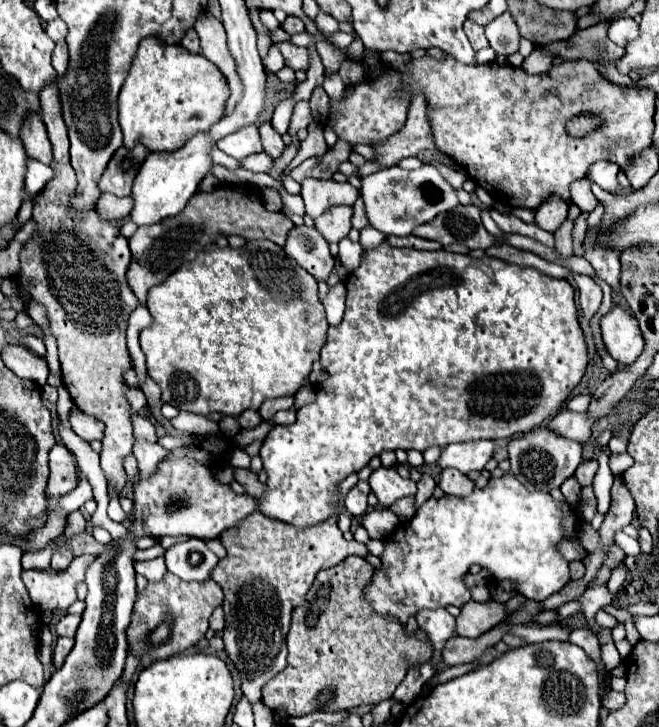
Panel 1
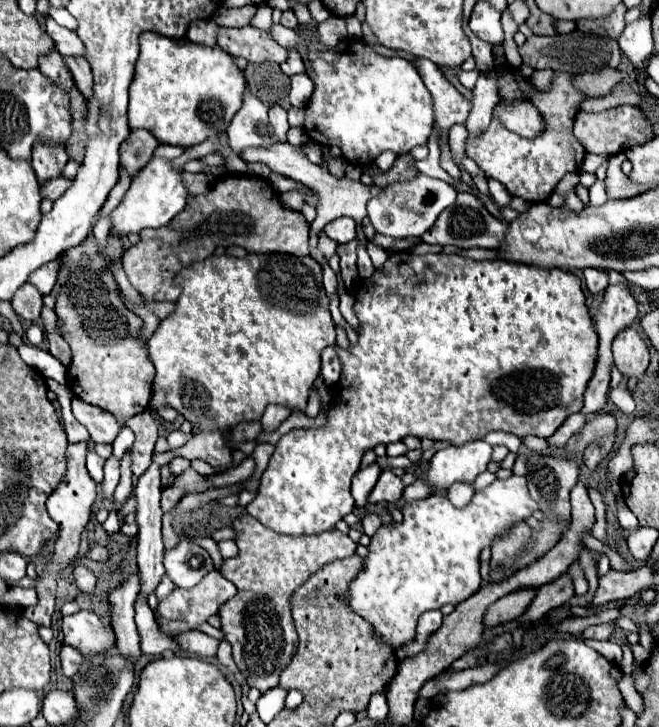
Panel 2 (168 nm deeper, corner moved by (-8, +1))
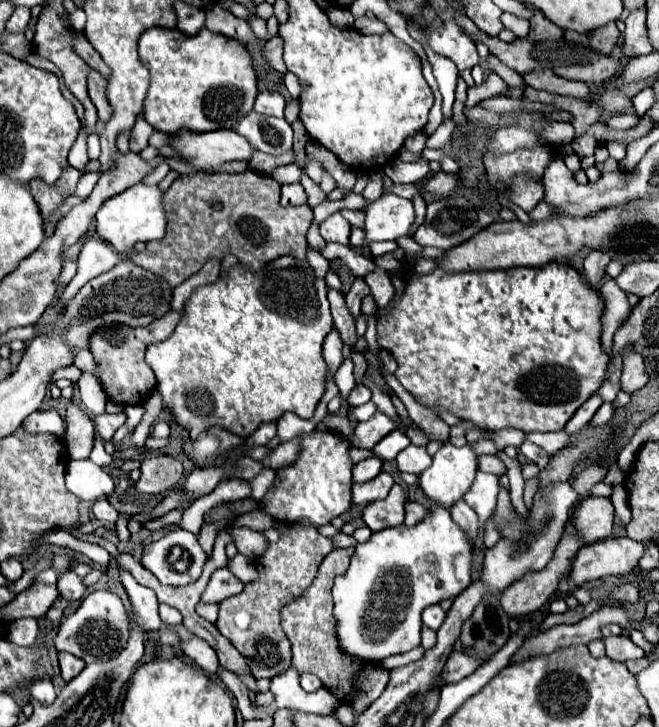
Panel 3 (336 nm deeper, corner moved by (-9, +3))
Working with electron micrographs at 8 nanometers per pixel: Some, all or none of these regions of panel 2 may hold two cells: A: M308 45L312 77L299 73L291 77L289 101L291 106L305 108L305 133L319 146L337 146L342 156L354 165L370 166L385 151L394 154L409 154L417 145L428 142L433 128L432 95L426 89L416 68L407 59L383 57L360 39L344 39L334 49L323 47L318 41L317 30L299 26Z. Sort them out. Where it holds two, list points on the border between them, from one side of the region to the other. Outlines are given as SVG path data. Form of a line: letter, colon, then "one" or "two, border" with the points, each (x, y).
A: two, border (312, 77), (314, 87), (304, 105), (305, 107)

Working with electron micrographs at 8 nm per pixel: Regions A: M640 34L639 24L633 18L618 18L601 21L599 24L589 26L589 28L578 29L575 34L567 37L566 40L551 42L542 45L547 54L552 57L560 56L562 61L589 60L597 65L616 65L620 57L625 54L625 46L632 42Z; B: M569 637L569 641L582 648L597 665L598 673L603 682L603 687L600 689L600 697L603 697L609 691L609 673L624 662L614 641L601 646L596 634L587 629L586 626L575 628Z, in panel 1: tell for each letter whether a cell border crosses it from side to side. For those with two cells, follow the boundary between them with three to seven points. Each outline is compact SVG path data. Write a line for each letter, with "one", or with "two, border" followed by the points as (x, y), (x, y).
A: two, border (608, 22), (607, 35), (615, 43), (624, 47)
B: two, border (601, 646), (600, 659), (608, 673)

